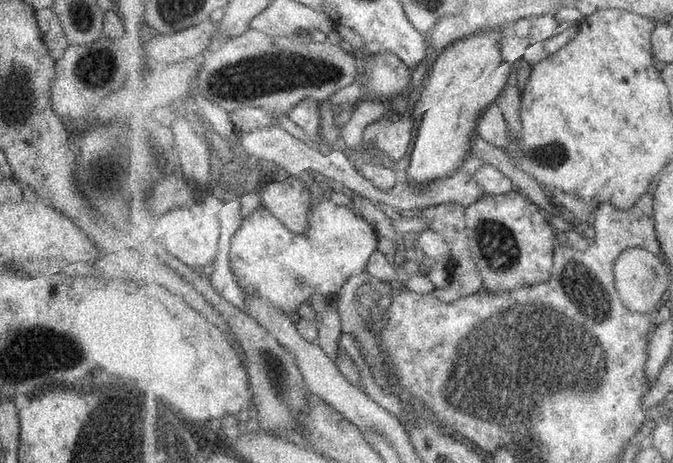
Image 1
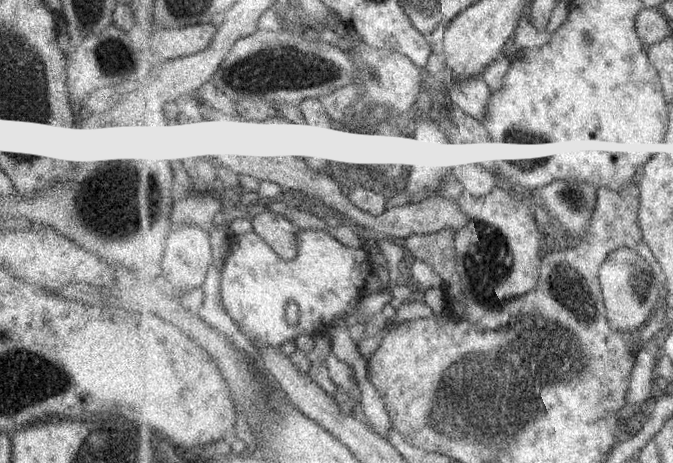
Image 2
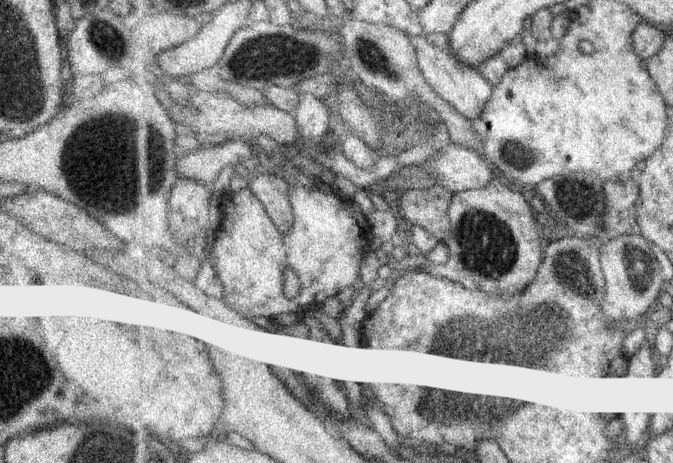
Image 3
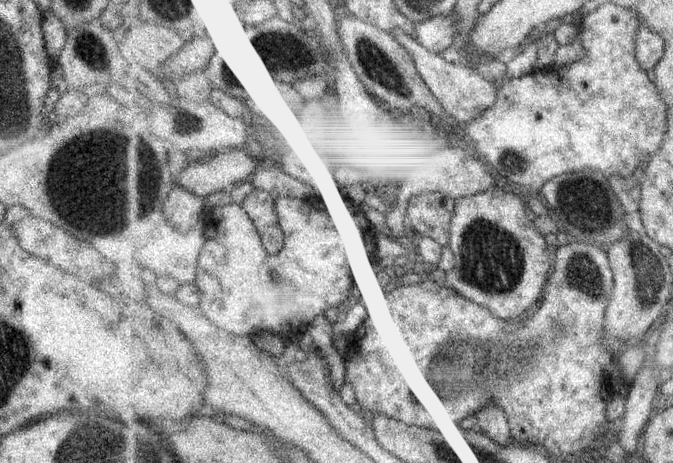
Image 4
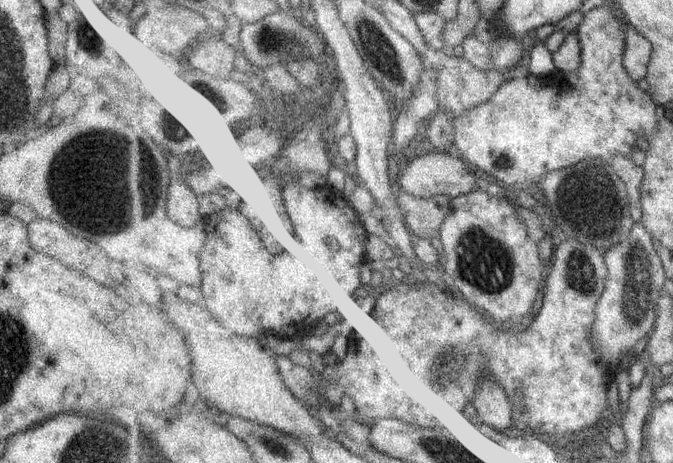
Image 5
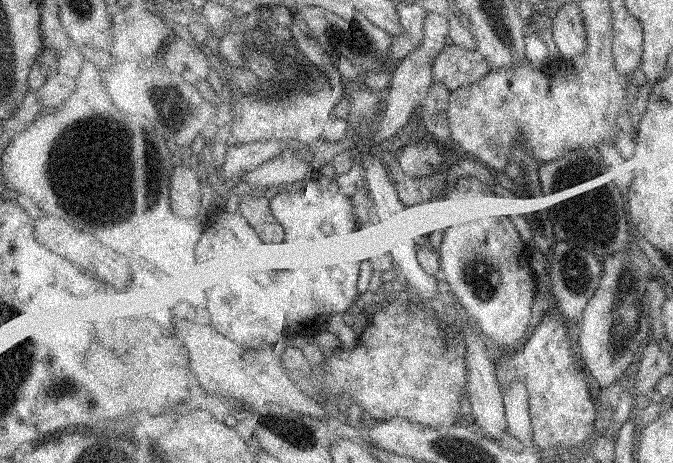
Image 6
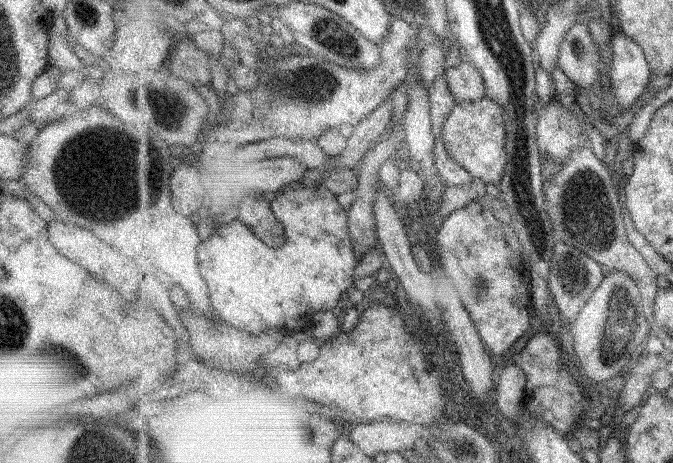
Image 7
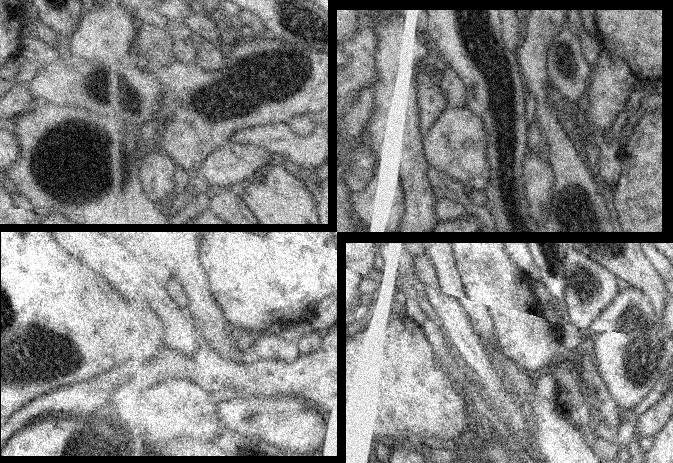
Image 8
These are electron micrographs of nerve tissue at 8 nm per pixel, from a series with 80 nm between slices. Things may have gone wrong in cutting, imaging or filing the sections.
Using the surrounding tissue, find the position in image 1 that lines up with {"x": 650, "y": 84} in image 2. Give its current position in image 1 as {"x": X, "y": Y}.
{"x": 659, "y": 101}

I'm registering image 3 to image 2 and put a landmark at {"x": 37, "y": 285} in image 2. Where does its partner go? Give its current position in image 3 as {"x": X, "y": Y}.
{"x": 37, "y": 243}

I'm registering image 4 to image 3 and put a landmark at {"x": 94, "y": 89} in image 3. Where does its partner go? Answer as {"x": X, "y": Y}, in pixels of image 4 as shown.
{"x": 84, "y": 107}

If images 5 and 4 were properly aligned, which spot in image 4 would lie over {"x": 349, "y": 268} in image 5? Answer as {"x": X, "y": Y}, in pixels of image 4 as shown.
{"x": 337, "y": 277}

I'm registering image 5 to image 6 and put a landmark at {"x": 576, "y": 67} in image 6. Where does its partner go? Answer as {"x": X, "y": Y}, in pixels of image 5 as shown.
{"x": 582, "y": 87}

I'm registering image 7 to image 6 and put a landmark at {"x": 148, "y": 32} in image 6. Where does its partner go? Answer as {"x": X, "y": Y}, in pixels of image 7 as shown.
{"x": 155, "y": 44}

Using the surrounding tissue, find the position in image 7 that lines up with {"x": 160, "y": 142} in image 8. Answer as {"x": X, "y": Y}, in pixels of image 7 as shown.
{"x": 188, "y": 153}

